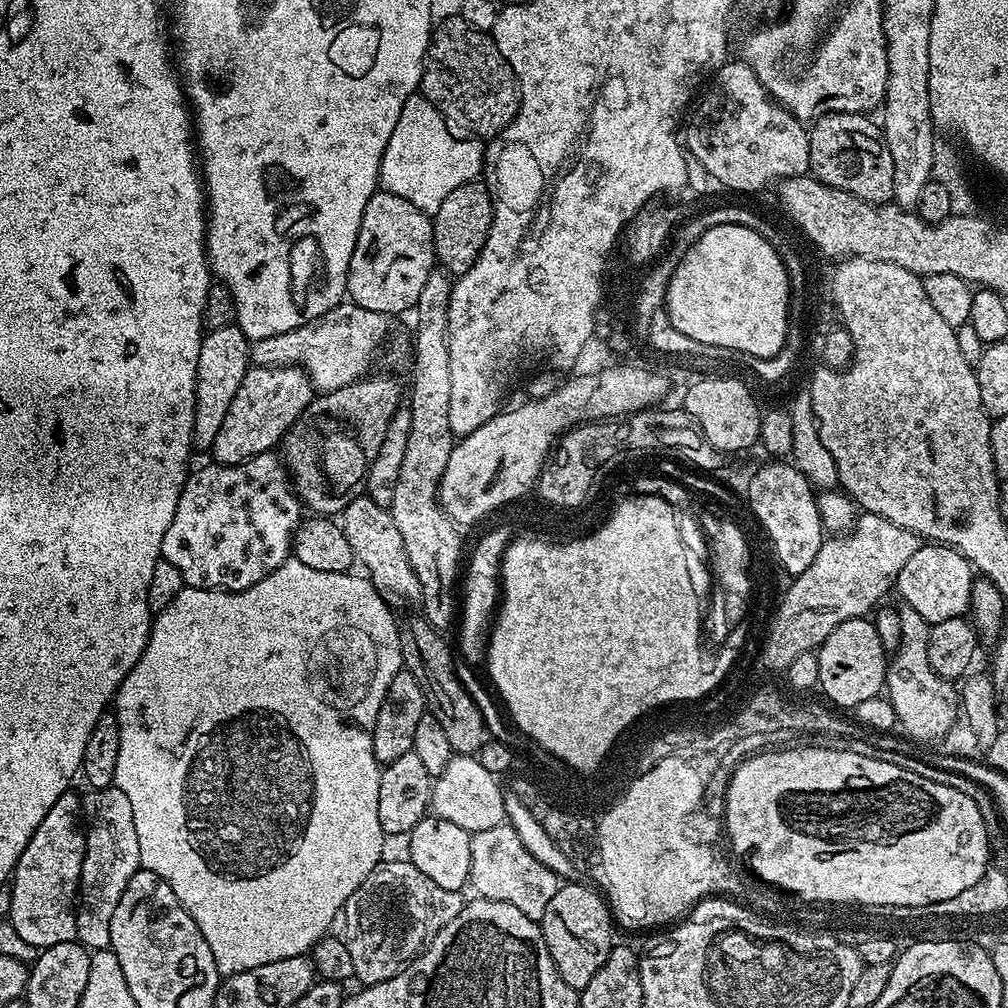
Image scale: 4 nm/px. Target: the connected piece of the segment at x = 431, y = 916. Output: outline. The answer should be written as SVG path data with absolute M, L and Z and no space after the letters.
M401 858L401 860L388 860L376 865L369 876L364 879L362 886L358 886L358 890L354 890L354 894L350 894L350 898L344 904L344 910L342 913L342 924L344 920L344 932L342 931L342 939L346 950L350 950L350 962L354 962L354 977L361 985L367 986L370 984L377 984L378 982L386 982L390 978L394 978L399 972L408 967L425 948L428 947L428 943L431 942L438 934L438 930L442 930L442 926L446 922L454 922L454 918L458 918L458 914L466 903L466 896L463 891L455 892L454 890L442 890L442 886L437 886L433 880L426 878L426 874L422 874L422 870L418 870L418 866L414 866L411 860L407 858Z

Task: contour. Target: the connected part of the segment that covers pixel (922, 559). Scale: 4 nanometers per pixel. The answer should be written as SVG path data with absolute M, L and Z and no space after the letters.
M924 542L918 550L914 550L914 555L906 561L906 566L902 566L902 574L898 574L894 588L900 591L900 600L910 605L922 618L928 620L929 625L938 622L946 622L946 618L958 618L964 616L972 606L972 582L974 579L974 569L972 563L962 555L956 548L949 548L947 544L935 542Z

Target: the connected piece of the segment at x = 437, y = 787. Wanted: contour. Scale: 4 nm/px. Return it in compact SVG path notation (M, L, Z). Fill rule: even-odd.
M455 755L446 762L446 770L432 782L431 815L446 818L467 832L490 830L490 826L505 823L504 799L497 775L482 766L475 755Z

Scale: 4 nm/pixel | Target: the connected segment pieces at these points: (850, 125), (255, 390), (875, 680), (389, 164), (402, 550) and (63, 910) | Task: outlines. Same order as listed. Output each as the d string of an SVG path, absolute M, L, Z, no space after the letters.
M832 112L822 116L808 128L810 142L810 172L826 186L849 192L867 204L886 204L894 194L894 158L886 146L881 129L868 121L867 115L858 112Z
M249 367L246 378L242 378L242 386L238 386L238 394L234 394L234 402L230 402L230 410L226 410L218 438L214 438L211 459L218 464L243 464L252 456L273 451L313 399L313 386L308 373L302 369Z
M861 618L842 622L818 649L818 674L819 691L824 691L837 709L855 710L858 702L881 695L886 684L886 653L873 621Z
M421 94L414 95L402 106L394 134L390 134L390 142L386 142L379 187L390 194L398 194L398 198L406 198L406 202L418 206L418 210L434 214L458 186L481 175L484 149L479 139L459 140L450 134L435 106Z
M361 494L339 513L338 523L346 534L346 542L350 542L353 557L359 563L360 560L364 563L363 571L378 590L380 597L389 606L412 603L415 605L420 598L418 574L414 574L410 558L406 558L406 546L402 546L402 534L398 534L398 526L394 526L391 511L378 506L368 495Z
M69 790L46 810L46 818L34 830L26 850L10 877L12 897L7 919L18 935L37 950L76 940L76 910L80 890L80 871L84 861L82 800Z

